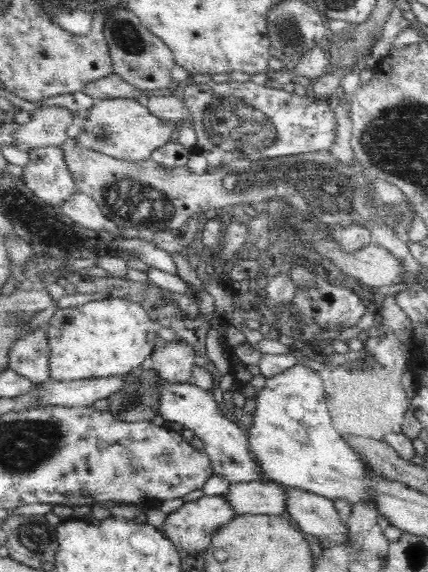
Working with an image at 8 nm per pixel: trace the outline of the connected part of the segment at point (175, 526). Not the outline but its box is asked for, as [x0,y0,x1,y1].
[160,495,236,554]

